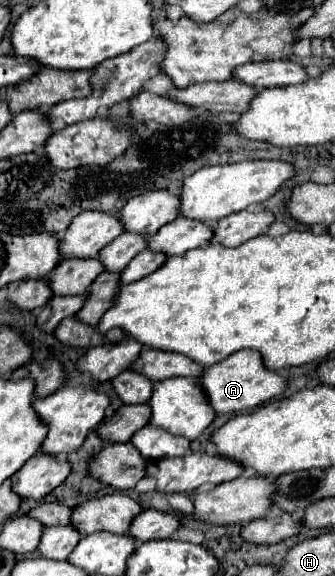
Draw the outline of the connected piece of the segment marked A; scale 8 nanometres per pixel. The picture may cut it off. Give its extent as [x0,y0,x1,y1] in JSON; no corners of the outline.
[201,349,287,413]

